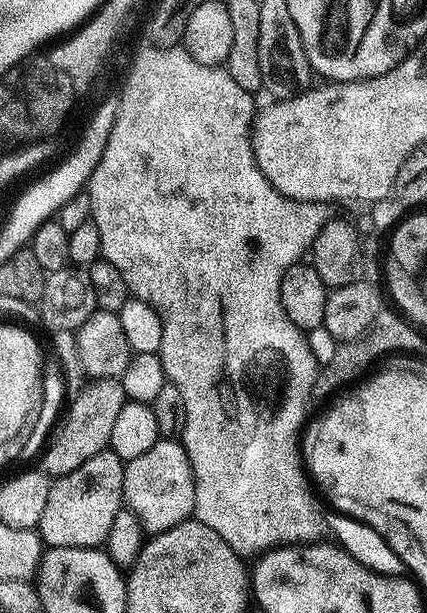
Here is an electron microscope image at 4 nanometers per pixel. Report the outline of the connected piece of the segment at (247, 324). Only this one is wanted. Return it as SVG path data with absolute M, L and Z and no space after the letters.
M183 48L148 49L134 60L133 67L129 70L125 91L119 94L117 119L111 128L99 164L93 169L93 175L87 183L93 213L91 220L101 233L101 258L119 268L130 295L151 304L151 308L155 308L163 324L163 340L159 353L166 379L173 382L175 388L179 388L179 392L183 392L185 427L179 441L187 452L187 460L193 473L193 512L196 521L207 524L207 528L219 532L219 536L227 540L229 547L242 556L257 556L284 546L320 543L324 539L321 537L325 534L325 514L321 511L322 503L307 477L303 454L299 449L303 427L306 425L305 413L309 410L319 367L315 356L311 356L306 331L291 324L287 311L283 309L281 281L287 268L298 265L304 259L301 257L304 254L306 257L312 251L315 236L319 236L322 228L334 218L334 207L327 202L291 200L280 194L267 180L267 176L263 176L253 155L251 131L255 117L254 95L239 88L239 84L231 80L228 70L219 66L199 64L199 60L195 60Z

